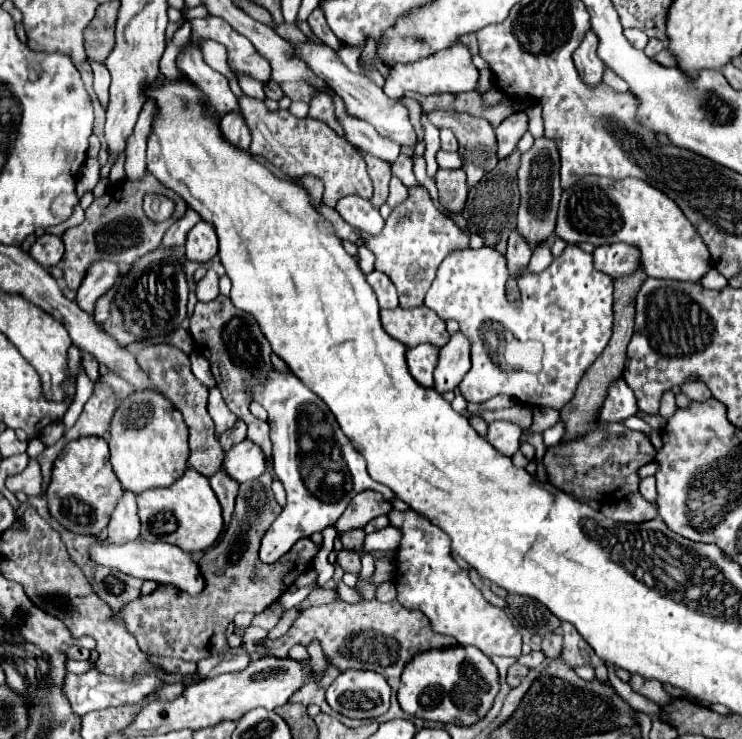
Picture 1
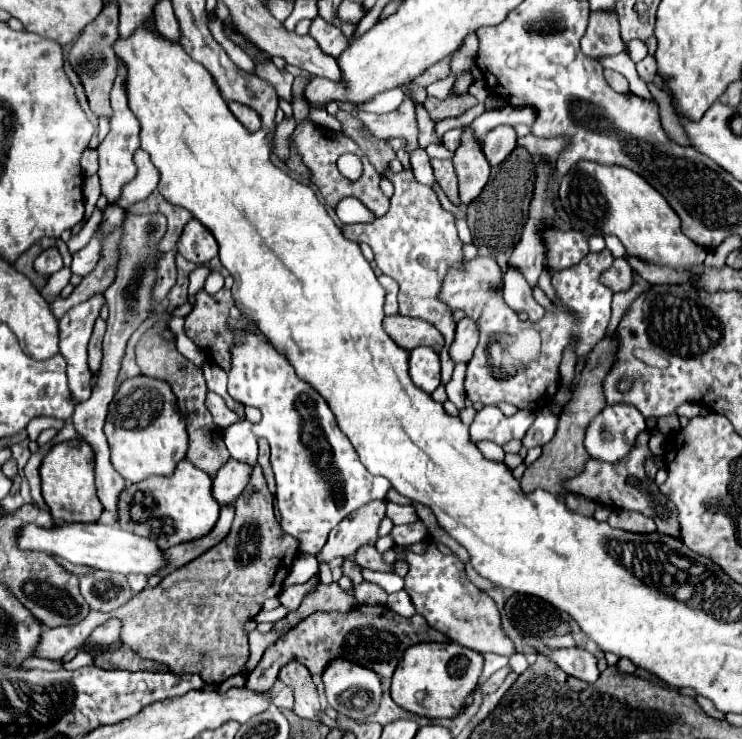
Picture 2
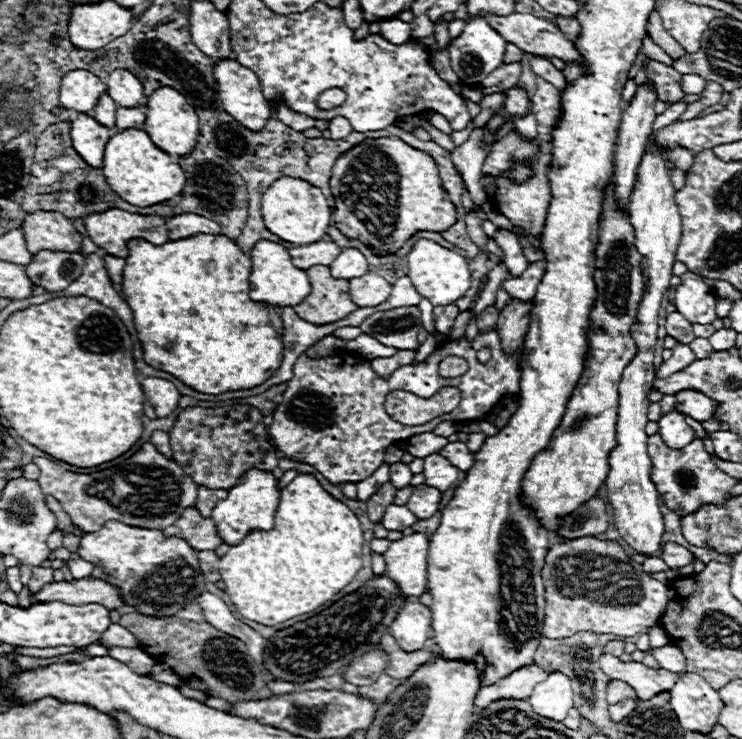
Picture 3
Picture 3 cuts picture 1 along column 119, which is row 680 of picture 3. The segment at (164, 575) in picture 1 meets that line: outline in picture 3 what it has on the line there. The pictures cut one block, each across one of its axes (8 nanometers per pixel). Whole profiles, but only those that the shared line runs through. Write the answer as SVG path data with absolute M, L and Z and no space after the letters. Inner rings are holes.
M550 672L544 682L540 682L528 702L536 716L550 718L554 722L562 722L568 710L574 706L572 702L572 682L562 672Z

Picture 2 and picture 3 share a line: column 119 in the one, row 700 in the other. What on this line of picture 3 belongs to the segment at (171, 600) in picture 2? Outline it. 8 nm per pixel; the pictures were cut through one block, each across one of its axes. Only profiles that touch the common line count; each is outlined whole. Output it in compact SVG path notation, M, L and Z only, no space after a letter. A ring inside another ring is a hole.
M610 680L606 696L608 696L608 702L610 702L610 704L620 702L622 698L638 698L636 692L634 692L634 688L628 686L626 682L620 682L620 680Z

